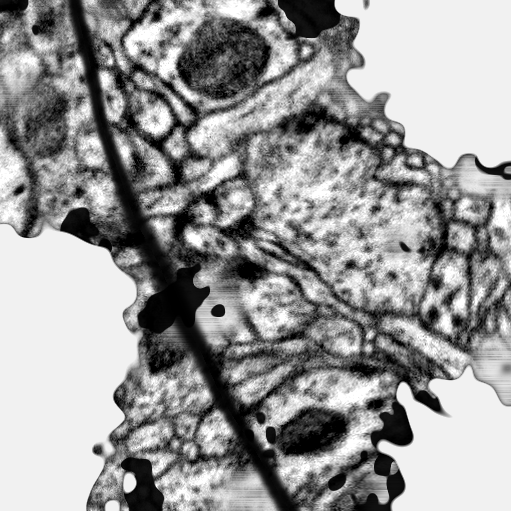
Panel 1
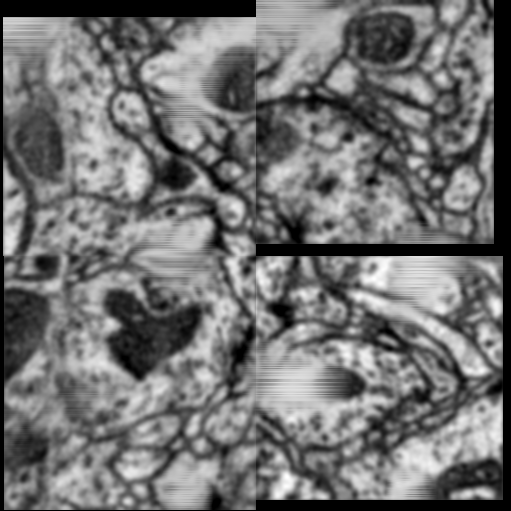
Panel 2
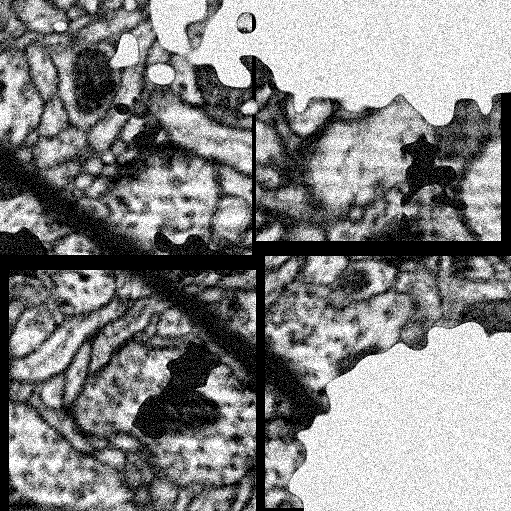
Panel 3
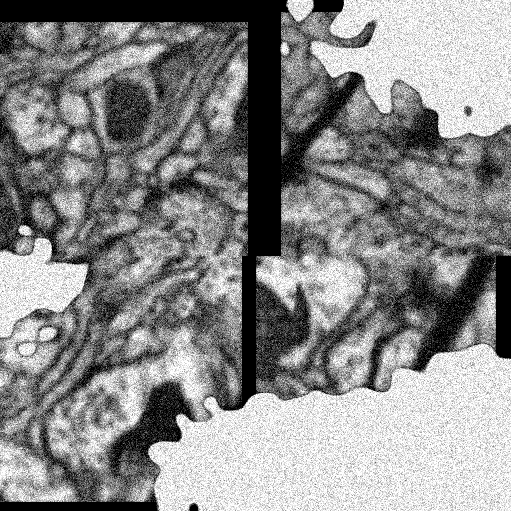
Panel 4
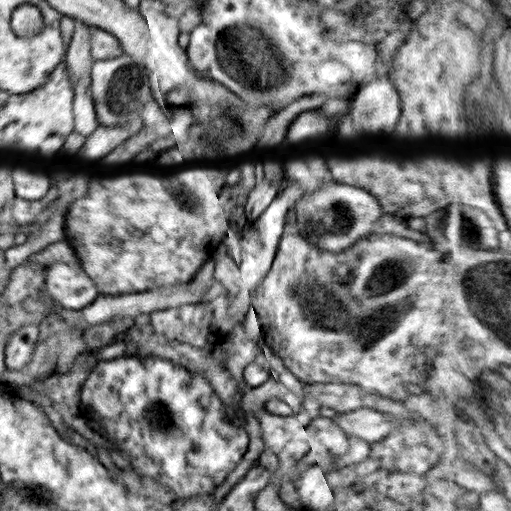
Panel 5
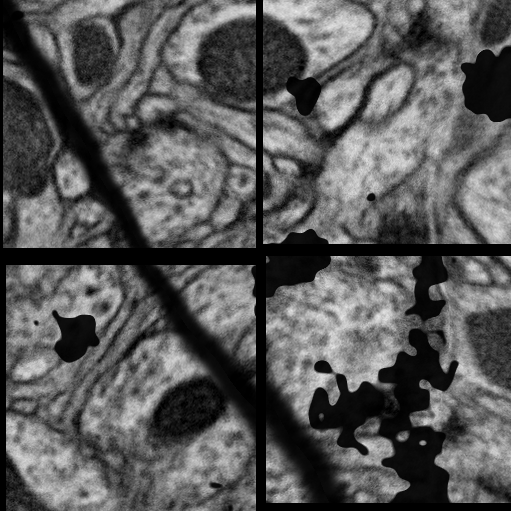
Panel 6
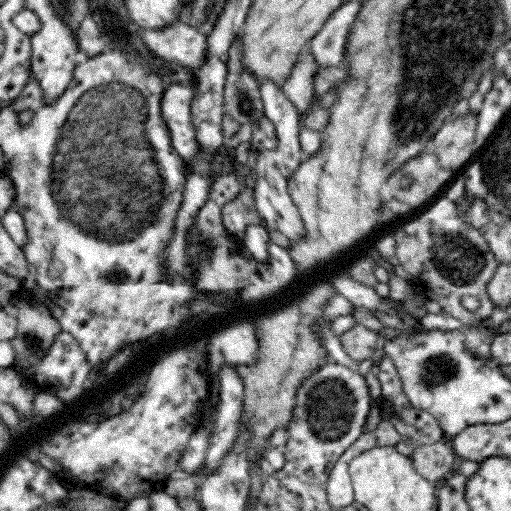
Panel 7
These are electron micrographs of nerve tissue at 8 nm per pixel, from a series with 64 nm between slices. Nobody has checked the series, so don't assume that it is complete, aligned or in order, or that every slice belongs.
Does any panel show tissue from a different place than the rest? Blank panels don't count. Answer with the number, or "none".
7

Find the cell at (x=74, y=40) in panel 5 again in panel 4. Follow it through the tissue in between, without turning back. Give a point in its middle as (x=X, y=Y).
(x=74, y=111)

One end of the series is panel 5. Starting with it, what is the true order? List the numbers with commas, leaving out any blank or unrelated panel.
5, 2, 1, 3, 6, 4

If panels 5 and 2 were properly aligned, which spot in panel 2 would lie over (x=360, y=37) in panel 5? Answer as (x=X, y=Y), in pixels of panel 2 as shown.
(x=143, y=53)

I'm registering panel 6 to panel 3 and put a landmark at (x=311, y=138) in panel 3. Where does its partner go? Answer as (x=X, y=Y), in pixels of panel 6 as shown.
(x=331, y=133)

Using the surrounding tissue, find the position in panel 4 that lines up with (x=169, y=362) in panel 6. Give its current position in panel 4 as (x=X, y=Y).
(x=126, y=400)

